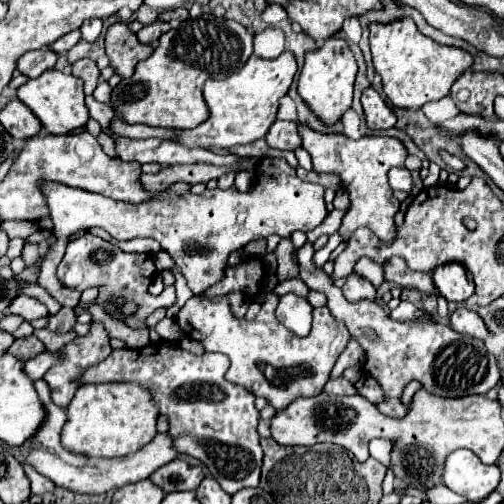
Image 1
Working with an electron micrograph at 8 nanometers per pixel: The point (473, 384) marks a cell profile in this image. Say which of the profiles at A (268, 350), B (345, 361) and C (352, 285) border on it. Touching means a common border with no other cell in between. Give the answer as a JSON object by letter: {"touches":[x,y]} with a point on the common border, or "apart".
{"A":{"touches":[339,321]},"B":{"touches":[362,349]},"C":{"touches":[354,302]}}

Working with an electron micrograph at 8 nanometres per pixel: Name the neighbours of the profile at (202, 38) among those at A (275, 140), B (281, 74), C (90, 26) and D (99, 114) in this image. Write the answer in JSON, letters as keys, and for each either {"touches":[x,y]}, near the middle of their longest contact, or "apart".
{"A":"apart","B":{"touches":[204,98]},"C":"apart","D":{"touches":[112,109]}}

